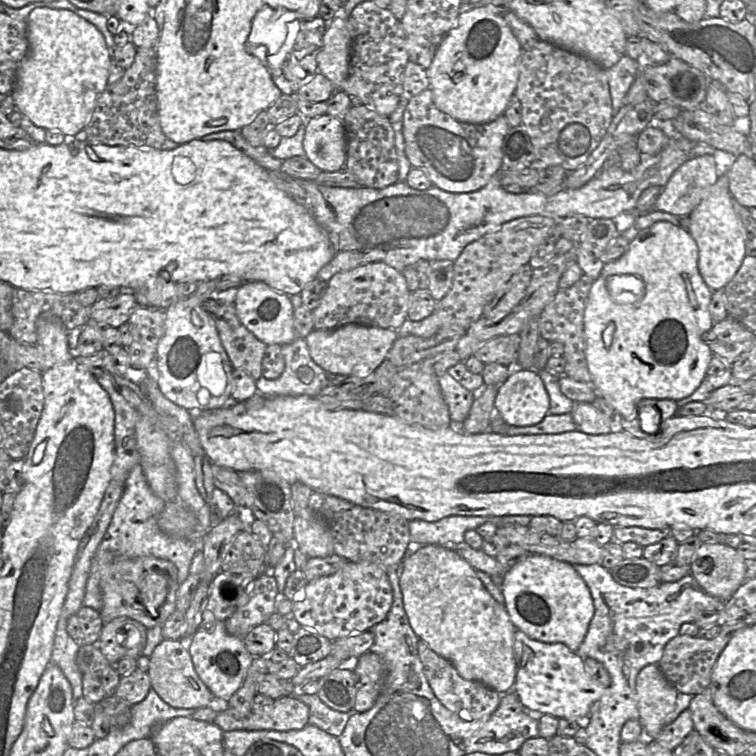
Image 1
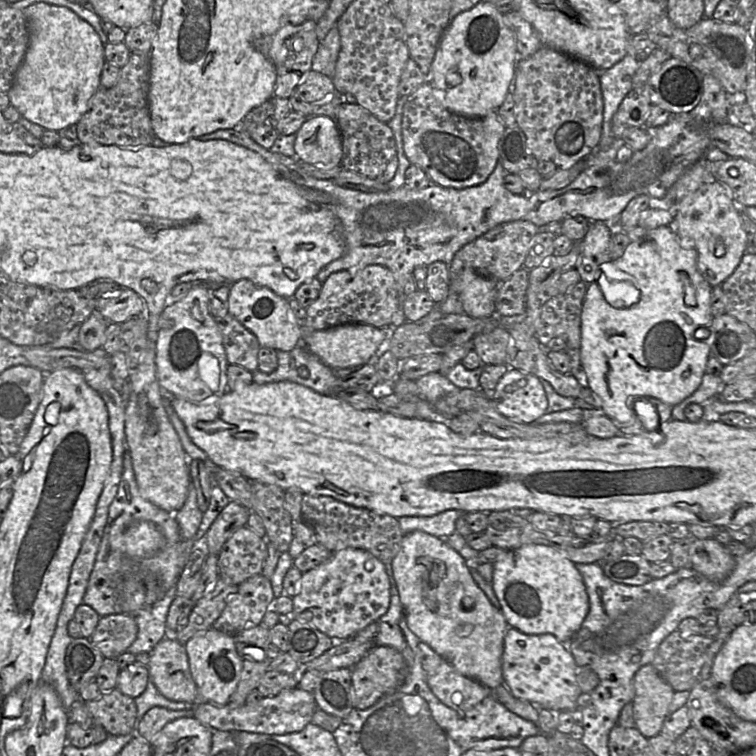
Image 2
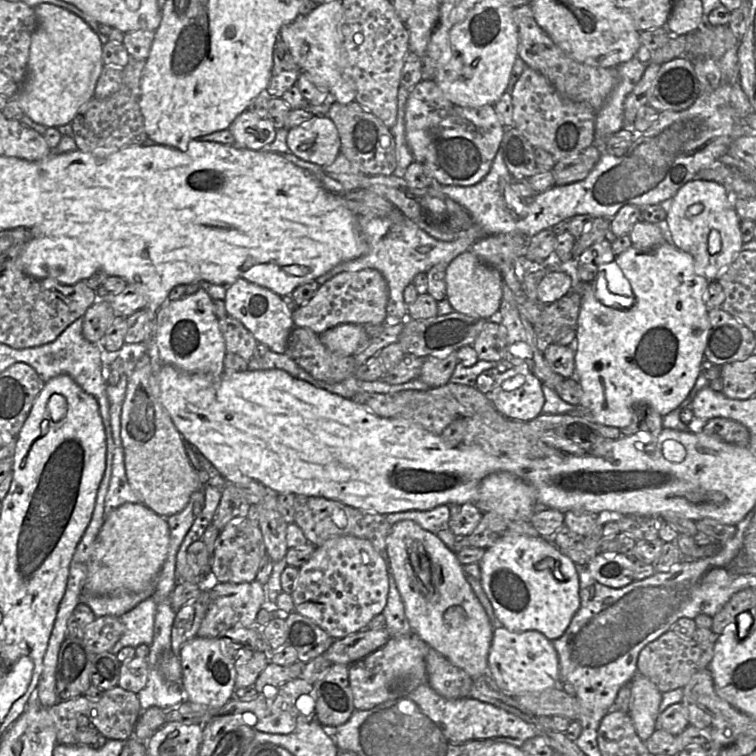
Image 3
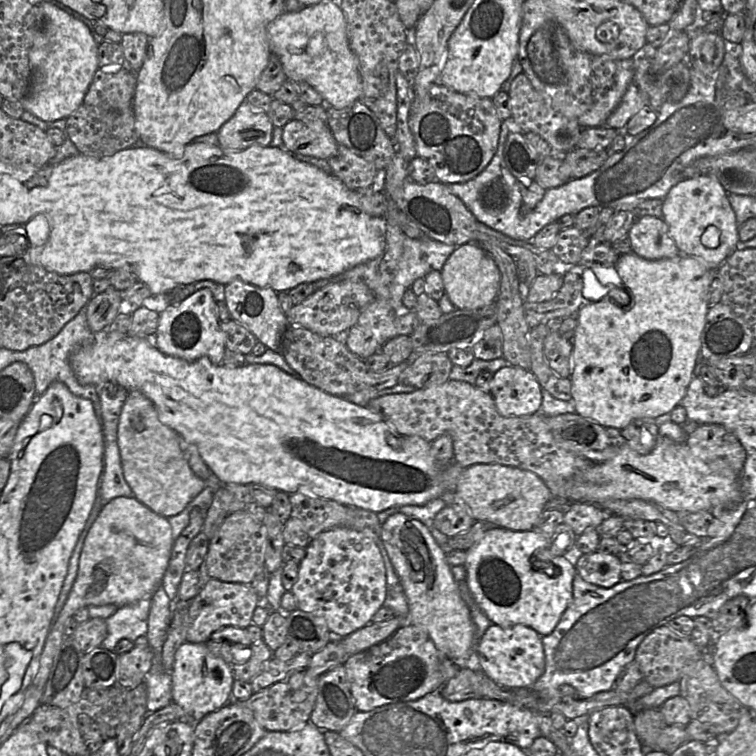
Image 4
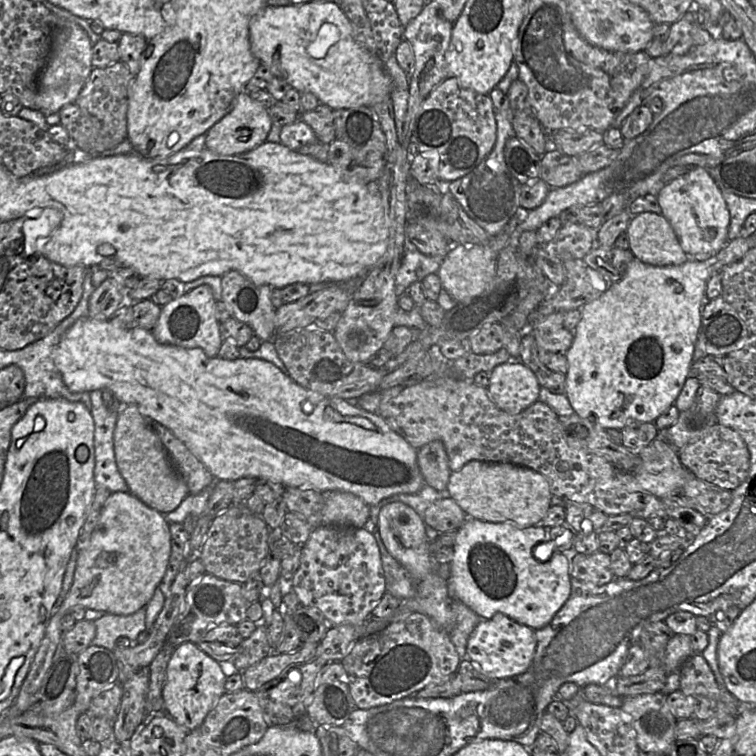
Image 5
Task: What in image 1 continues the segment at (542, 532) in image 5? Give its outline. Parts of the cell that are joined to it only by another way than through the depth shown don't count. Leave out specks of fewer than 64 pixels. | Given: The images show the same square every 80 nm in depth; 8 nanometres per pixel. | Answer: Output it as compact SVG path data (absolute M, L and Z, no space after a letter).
M531 554L508 569L501 586L505 608L517 630L545 643L563 643L578 651L595 613L589 587L573 565L542 554Z

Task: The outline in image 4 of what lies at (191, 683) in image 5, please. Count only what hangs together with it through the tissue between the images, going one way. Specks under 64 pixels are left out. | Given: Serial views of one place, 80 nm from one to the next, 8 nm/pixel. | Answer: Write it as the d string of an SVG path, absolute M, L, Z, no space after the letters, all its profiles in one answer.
M183 643L176 651L171 677L172 703L180 706L196 722L232 700L233 670L228 663L215 656L205 643Z

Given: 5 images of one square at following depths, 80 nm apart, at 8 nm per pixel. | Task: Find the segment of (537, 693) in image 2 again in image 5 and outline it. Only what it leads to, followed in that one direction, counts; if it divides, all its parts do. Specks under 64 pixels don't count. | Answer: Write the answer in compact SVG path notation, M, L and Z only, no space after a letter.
M497 613L491 619L482 620L477 624L468 639L466 656L493 681L526 672L533 661L536 646L536 635L532 628Z

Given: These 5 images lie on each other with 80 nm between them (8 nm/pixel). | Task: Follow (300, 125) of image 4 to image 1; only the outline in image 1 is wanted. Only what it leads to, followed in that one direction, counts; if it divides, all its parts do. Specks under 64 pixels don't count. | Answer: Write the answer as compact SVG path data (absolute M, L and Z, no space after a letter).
M328 114L306 119L303 148L306 157L321 171L336 172L344 169L346 147L342 120Z

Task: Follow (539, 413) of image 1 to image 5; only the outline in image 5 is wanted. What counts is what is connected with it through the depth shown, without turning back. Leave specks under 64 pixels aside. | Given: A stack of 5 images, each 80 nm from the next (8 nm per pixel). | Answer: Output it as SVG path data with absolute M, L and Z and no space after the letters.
M517 360L497 365L490 372L486 388L493 403L508 414L517 414L539 398L540 385L535 374Z

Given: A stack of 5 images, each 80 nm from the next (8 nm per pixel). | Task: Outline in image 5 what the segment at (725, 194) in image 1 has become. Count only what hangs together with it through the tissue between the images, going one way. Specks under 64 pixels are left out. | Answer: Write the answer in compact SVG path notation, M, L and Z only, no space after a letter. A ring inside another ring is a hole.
M692 167L666 183L659 190L657 198L662 215L669 221L689 259L704 261L716 255L728 242L729 210L719 186L705 169ZM709 228L716 230L716 236L712 240L704 237Z

